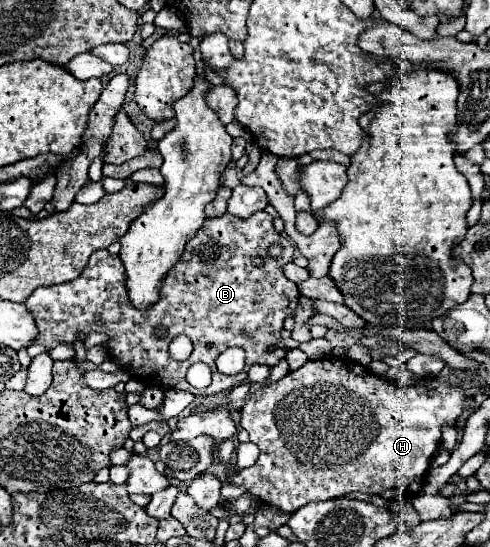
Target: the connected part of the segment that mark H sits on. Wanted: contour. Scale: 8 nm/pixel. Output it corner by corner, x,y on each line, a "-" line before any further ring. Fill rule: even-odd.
328,357
328,359
316,359
316,361
308,361
306,365
302,365
296,371
290,371
286,377
282,377
280,381
260,387
252,393
252,397
246,401
246,405
240,409
240,425
250,433
250,441
256,443
260,447
260,457
256,459
256,463
248,469
240,469
234,471
234,477
230,477
232,483
236,485
244,485
246,491
250,491
252,495
260,497
264,503
274,505
286,513
294,513
296,509
300,509
306,503
312,501
326,501
326,499
336,499
342,497
344,493
350,491
360,491
360,493
370,493
370,495
380,495
384,499
394,499
394,489
410,489
410,493
418,493
424,481
424,473
430,467
430,457
432,453
438,449
438,439
440,439
440,431
444,425
456,425
458,417
464,411
464,399
466,393
462,387
454,387
446,381
442,381
440,377
434,379
418,379
412,387
396,387
394,383
370,373
366,367
342,359
342,357

